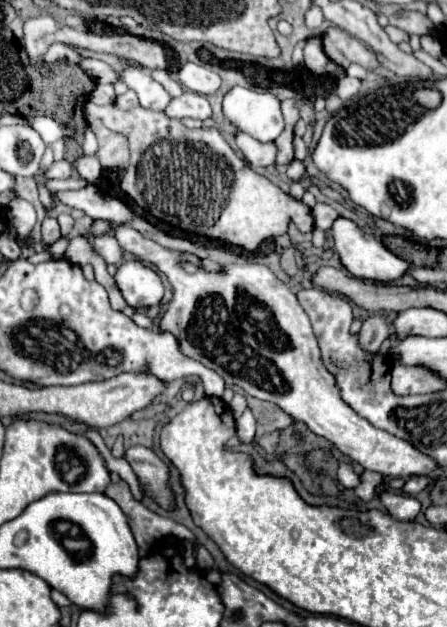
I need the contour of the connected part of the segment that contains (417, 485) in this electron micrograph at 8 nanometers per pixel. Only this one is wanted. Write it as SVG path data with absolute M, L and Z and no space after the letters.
M411 478L411 480L407 480L407 484L403 486L403 492L407 492L407 494L411 494L411 496L417 496L421 490L425 490L427 488L427 484L429 484L429 480L427 478Z

